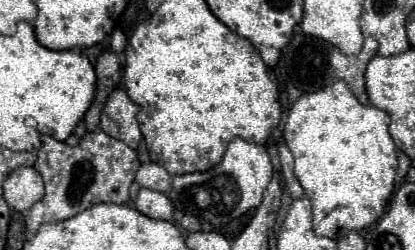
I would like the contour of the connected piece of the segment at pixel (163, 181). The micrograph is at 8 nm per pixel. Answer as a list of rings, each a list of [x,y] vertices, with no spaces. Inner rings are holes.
[[[158,163],[140,165],[140,169],[136,171],[136,183],[140,183],[140,187],[152,189],[152,191],[166,193],[172,187],[170,181],[172,181],[172,175]]]

